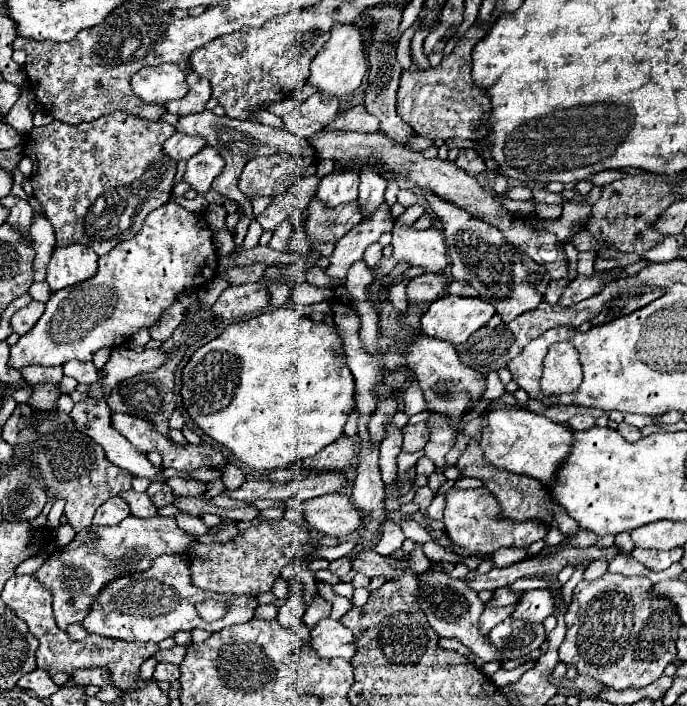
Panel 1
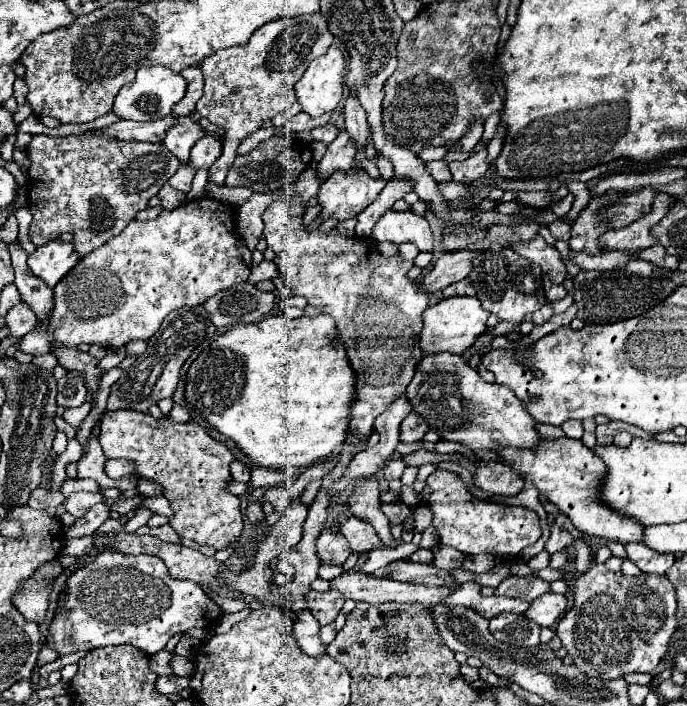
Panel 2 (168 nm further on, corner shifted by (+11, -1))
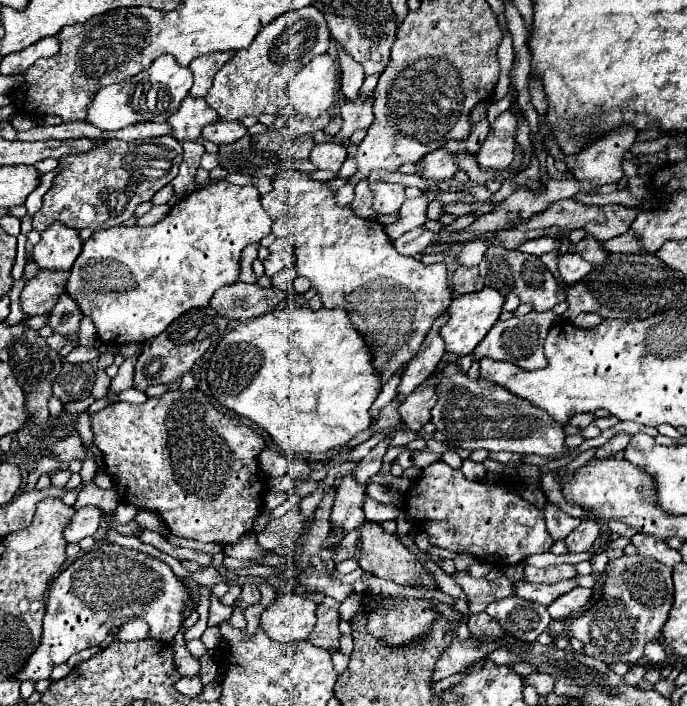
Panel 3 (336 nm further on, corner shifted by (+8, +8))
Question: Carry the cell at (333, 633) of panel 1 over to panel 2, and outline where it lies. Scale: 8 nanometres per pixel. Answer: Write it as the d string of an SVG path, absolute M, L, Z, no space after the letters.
M307 609L297 615L297 619L291 623L291 629L293 629L293 637L297 639L303 653L313 655L313 657L319 657L325 653L327 647L319 639L321 625L317 623L317 619Z

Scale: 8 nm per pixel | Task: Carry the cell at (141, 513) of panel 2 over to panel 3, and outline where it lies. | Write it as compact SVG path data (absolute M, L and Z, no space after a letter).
M138 510L136 518L134 518L144 530L152 530L161 533L164 529L164 525L161 518L156 512L150 512L150 510Z

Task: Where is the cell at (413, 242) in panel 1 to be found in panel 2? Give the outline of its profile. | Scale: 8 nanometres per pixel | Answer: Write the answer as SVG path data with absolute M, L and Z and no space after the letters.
M387 211L381 221L377 221L373 229L373 237L377 241L389 241L389 243L413 243L419 247L419 251L433 251L433 237L429 223L425 217L419 217L411 211Z

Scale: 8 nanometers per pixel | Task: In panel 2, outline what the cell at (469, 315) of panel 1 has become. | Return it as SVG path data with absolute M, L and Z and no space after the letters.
M449 297L441 299L439 303L427 307L423 311L423 331L419 339L419 347L423 353L455 353L461 355L467 347L473 345L475 337L481 335L487 329L487 317L489 311L481 307L481 301L477 297Z

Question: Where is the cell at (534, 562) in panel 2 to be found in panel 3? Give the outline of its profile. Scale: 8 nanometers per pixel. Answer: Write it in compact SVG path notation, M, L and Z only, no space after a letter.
M549 501L545 504L544 518L547 531L555 541L563 541L581 523L580 518L569 516Z

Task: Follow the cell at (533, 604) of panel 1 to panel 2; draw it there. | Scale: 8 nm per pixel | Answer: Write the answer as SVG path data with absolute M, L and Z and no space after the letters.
M543 593L531 601L525 617L541 627L551 627L567 609L567 597L557 593Z

